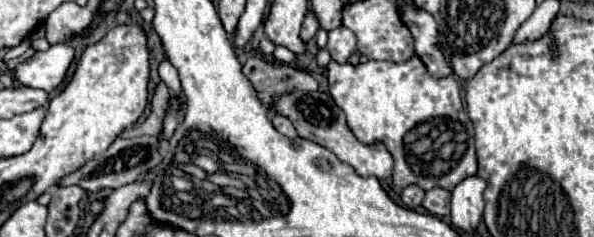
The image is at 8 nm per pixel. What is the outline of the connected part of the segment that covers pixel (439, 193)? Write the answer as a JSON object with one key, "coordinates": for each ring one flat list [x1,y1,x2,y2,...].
{"coordinates":[[430,189,424,197,422,207,436,217,448,217,450,215,450,191,446,189]]}

